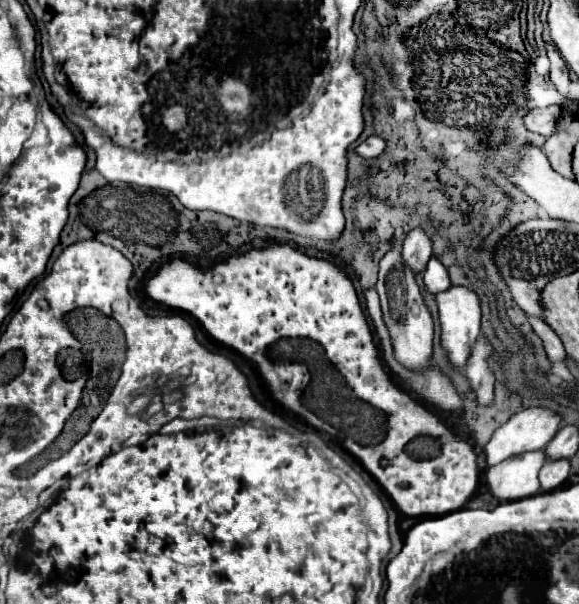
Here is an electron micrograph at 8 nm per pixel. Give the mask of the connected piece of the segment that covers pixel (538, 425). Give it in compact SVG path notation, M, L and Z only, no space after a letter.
M541 407L525 409L513 415L493 433L491 441L485 445L487 465L499 465L499 461L505 461L507 457L543 449L557 433L559 421L559 415Z

